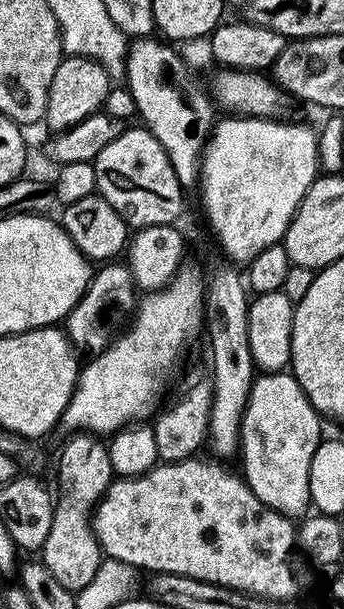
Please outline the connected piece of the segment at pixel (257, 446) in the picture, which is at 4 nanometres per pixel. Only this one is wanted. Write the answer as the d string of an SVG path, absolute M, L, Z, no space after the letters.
M288 371L266 372L258 375L249 390L245 412L241 415L241 434L239 439L239 457L243 479L254 494L269 508L290 518L301 518L310 511L308 494L308 474L311 458L323 439L321 433L322 417L311 406L303 394L297 379Z

